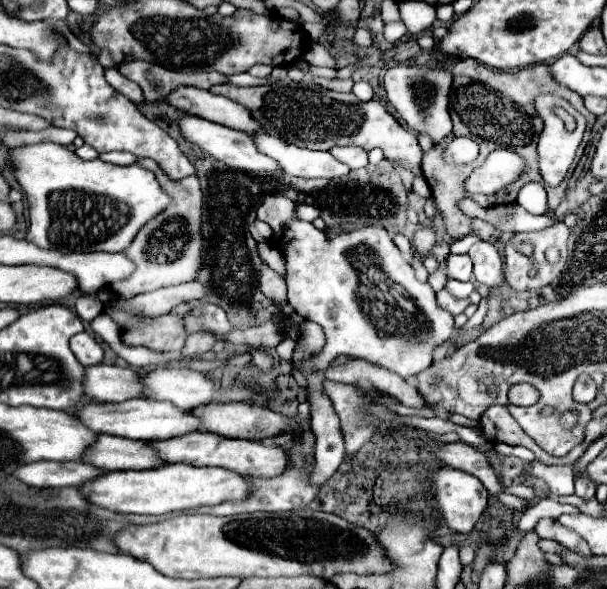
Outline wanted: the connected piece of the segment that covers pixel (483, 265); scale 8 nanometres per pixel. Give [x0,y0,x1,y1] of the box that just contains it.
[469,241,503,287]

